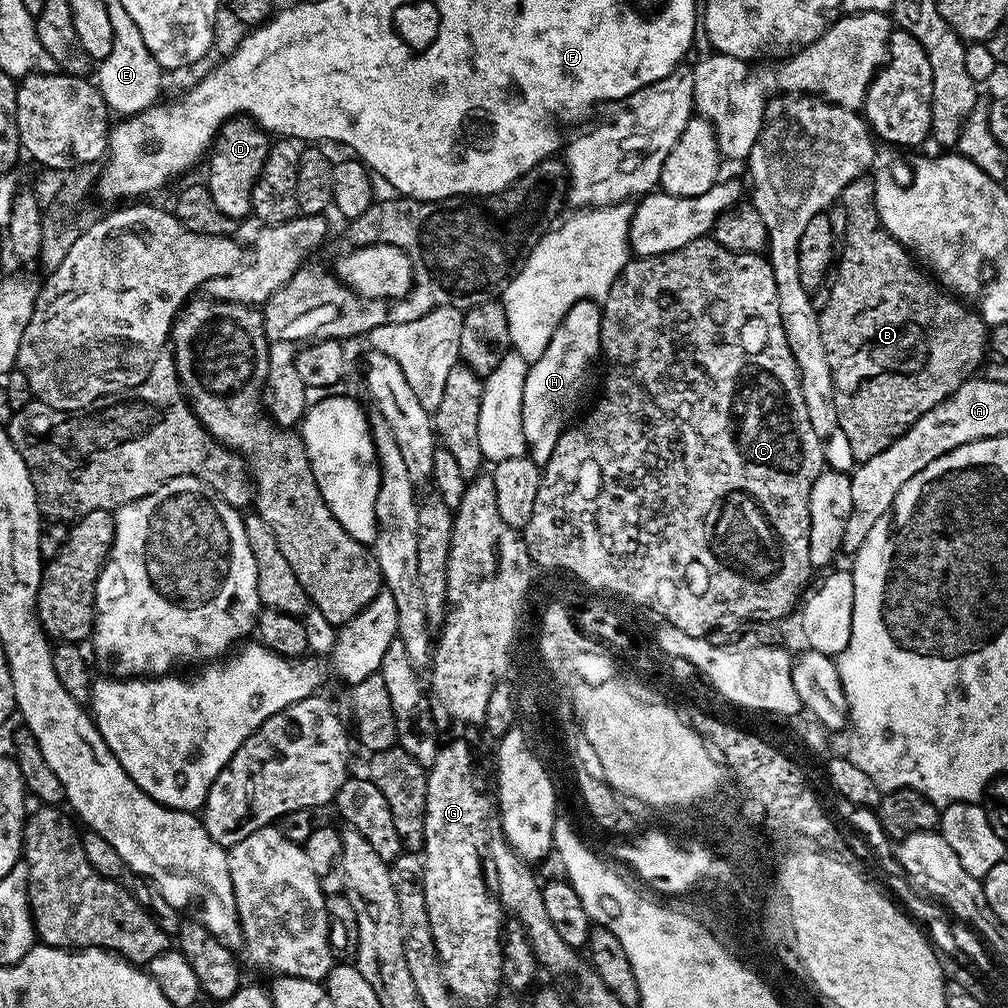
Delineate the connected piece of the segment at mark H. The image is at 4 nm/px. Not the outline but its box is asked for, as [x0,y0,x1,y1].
[522,300,601,466]

